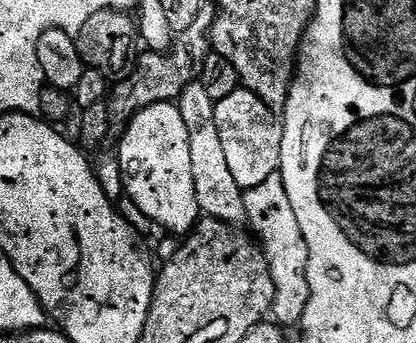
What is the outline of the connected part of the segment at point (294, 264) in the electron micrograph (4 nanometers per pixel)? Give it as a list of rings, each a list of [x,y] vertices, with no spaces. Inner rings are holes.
[[[274,175],[260,183],[257,187],[246,190],[243,194],[245,203],[246,224],[250,232],[254,234],[260,245],[263,247],[263,253],[267,256],[269,271],[273,275],[273,287],[275,288],[275,303],[273,306],[273,317],[280,326],[287,325],[298,326],[305,315],[305,307],[309,303],[309,283],[307,282],[307,268],[309,267],[309,247],[305,243],[305,235],[301,233],[301,226],[297,223],[297,215],[293,211],[293,203],[289,203],[289,195],[285,191],[283,178]]]

